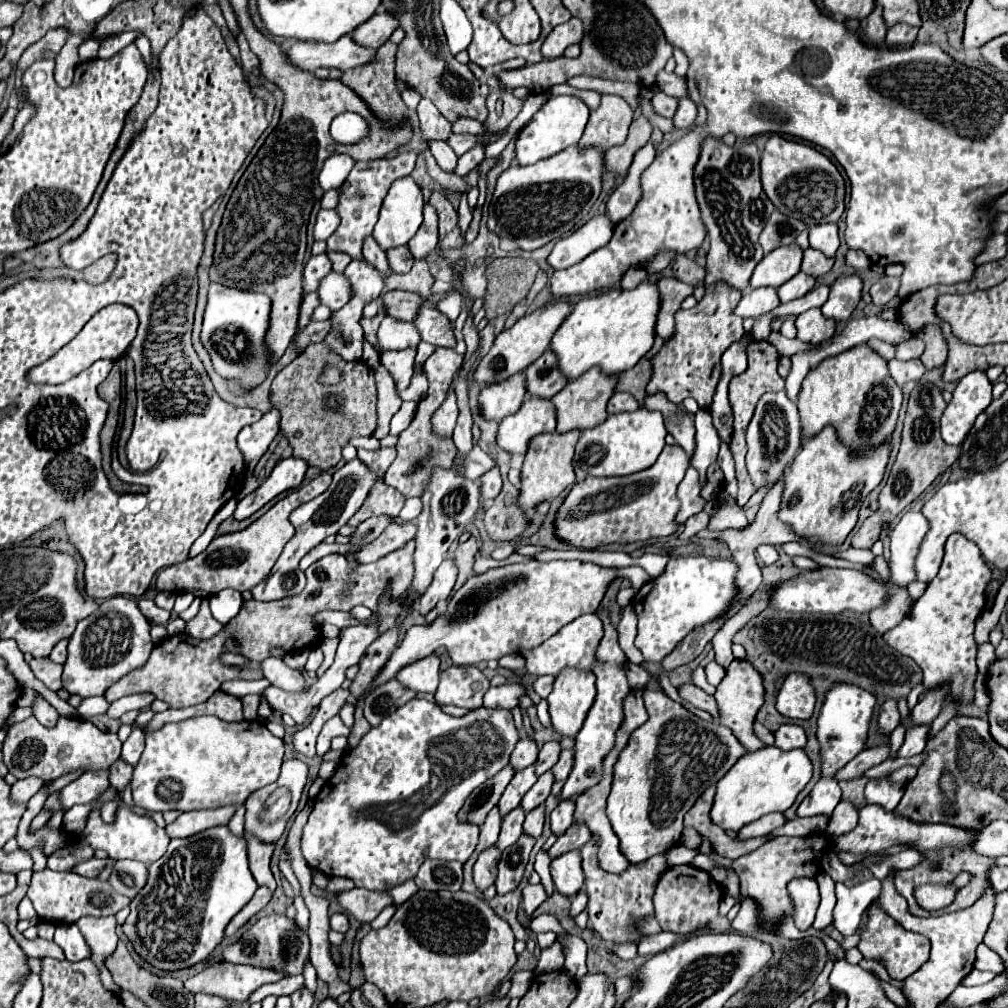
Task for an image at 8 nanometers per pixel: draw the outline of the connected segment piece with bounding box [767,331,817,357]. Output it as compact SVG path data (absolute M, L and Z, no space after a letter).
M772 331L767 341L777 349L780 356L786 357L817 347L817 345L803 343L797 338L788 339L779 331Z

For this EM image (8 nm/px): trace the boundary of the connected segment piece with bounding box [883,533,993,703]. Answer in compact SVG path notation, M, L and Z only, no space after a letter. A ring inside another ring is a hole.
M961 533L951 535L945 543L945 555L937 577L913 603L909 615L883 637L893 649L909 655L923 669L927 689L949 681L949 697L955 697L959 703L973 699L973 681L977 675L977 643L973 639L973 629L975 619L985 607L985 589L991 579L991 567L983 561L979 547Z

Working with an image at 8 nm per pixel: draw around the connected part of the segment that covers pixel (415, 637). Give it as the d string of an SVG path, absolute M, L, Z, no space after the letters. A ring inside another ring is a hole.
M581 561L513 563L473 575L453 595L445 617L437 617L431 625L411 627L407 631L405 639L375 679L375 687L393 679L401 667L435 653L437 647L445 647L455 665L477 665L521 649L533 649L555 635L563 625L585 613L595 613L607 587L617 577L629 579L633 585L643 585L651 579L645 569L635 565L605 569Z

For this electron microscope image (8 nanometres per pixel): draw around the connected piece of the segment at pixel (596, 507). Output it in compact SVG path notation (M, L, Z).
M675 445L675 447L665 447L657 463L641 473L633 473L627 477L601 477L601 479L587 477L575 483L555 515L557 539L577 549L597 549L609 543L635 543L635 541L647 541L651 537L673 535L679 529L679 523L675 519L679 513L677 485L683 481L687 467L689 467L689 455L679 445Z

